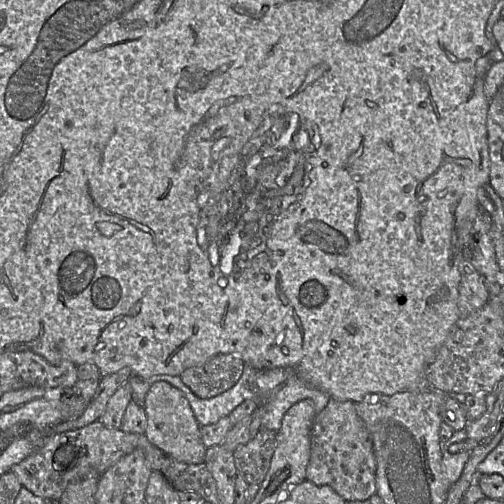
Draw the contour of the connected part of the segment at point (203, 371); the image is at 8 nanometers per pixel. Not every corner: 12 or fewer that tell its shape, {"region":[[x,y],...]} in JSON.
{"region":[[218,354],[180,378],[201,399],[231,389],[243,360]]}

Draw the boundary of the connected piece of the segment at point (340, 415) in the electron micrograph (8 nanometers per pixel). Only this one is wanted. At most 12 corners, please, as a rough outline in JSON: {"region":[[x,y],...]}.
{"region":[[330,398],[310,434],[306,480],[345,501],[376,494],[355,403]]}

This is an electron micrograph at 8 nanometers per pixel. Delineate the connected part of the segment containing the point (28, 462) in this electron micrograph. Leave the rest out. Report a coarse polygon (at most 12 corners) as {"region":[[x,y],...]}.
{"region":[[99,420],[48,434],[11,468],[48,502],[101,477],[139,449],[161,473],[166,456],[144,434]]}

